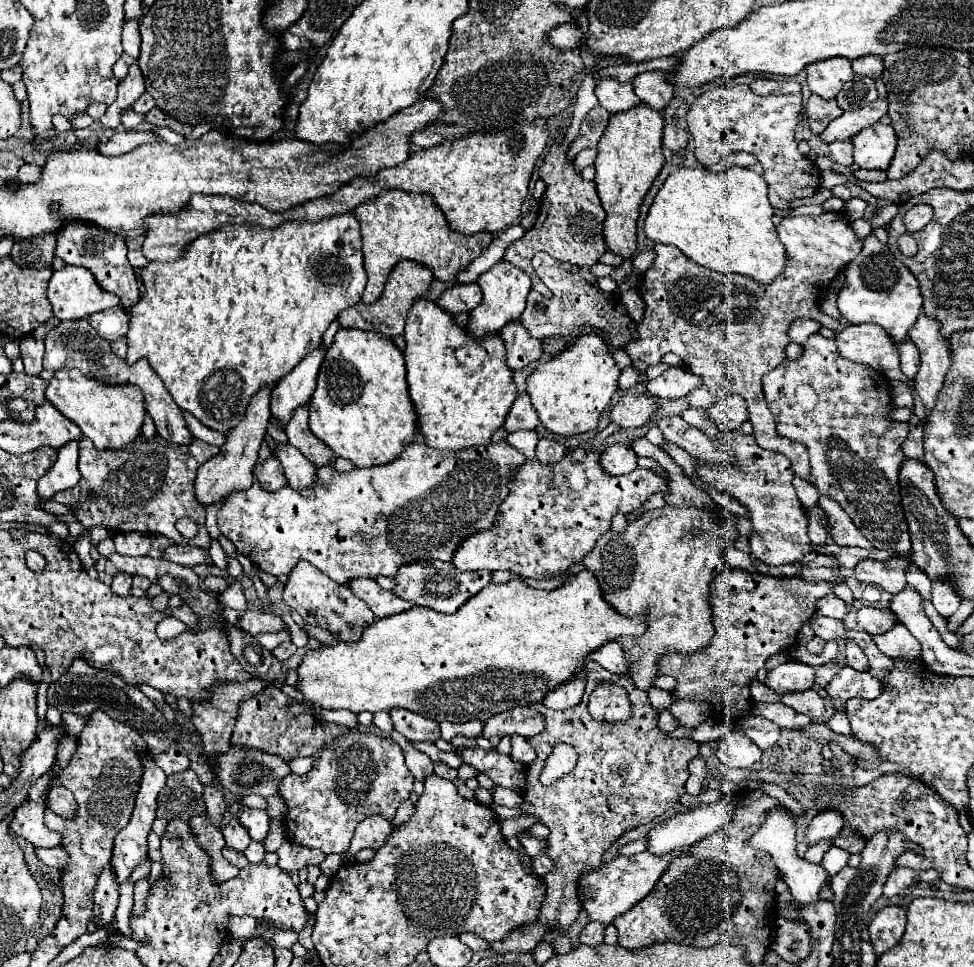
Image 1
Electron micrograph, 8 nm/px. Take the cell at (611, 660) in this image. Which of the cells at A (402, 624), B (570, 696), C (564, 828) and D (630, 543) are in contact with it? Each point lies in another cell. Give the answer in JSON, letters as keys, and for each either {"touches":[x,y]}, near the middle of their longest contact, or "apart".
{"A":{"touches":[600,648]},"B":"apart","C":{"touches":[607,669]},"D":{"touches":[625,656]}}

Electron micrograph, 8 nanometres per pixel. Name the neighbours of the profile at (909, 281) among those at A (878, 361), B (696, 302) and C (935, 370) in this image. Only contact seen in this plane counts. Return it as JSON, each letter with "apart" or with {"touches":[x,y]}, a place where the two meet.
{"A":{"touches":[880,327]},"B":{"touches":[852,258]},"C":{"touches":[912,326]}}

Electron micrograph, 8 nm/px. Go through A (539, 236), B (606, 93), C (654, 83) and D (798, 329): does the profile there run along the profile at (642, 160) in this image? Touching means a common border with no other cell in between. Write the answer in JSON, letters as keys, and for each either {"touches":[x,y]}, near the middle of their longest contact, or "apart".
{"A":{"touches":[604,213]},"B":{"touches":[627,110]},"C":{"touches":[651,107]},"D":"apart"}

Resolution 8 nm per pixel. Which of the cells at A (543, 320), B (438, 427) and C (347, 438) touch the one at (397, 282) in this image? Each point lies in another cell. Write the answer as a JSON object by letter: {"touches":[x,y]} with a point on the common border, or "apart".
{"A":"apart","B":{"touches":[408,312]},"C":{"touches":[368,329]}}

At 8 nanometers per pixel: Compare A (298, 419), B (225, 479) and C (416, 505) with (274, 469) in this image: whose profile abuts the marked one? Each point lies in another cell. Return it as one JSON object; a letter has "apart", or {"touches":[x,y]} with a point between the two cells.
{"A":"apart","B":{"touches":[253,469]},"C":{"touches":[266,489]}}

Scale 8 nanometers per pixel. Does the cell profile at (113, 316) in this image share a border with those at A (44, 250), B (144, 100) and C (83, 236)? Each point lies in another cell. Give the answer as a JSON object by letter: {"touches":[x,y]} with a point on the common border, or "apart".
{"A":"apart","B":"apart","C":{"touches":[123,310]}}

